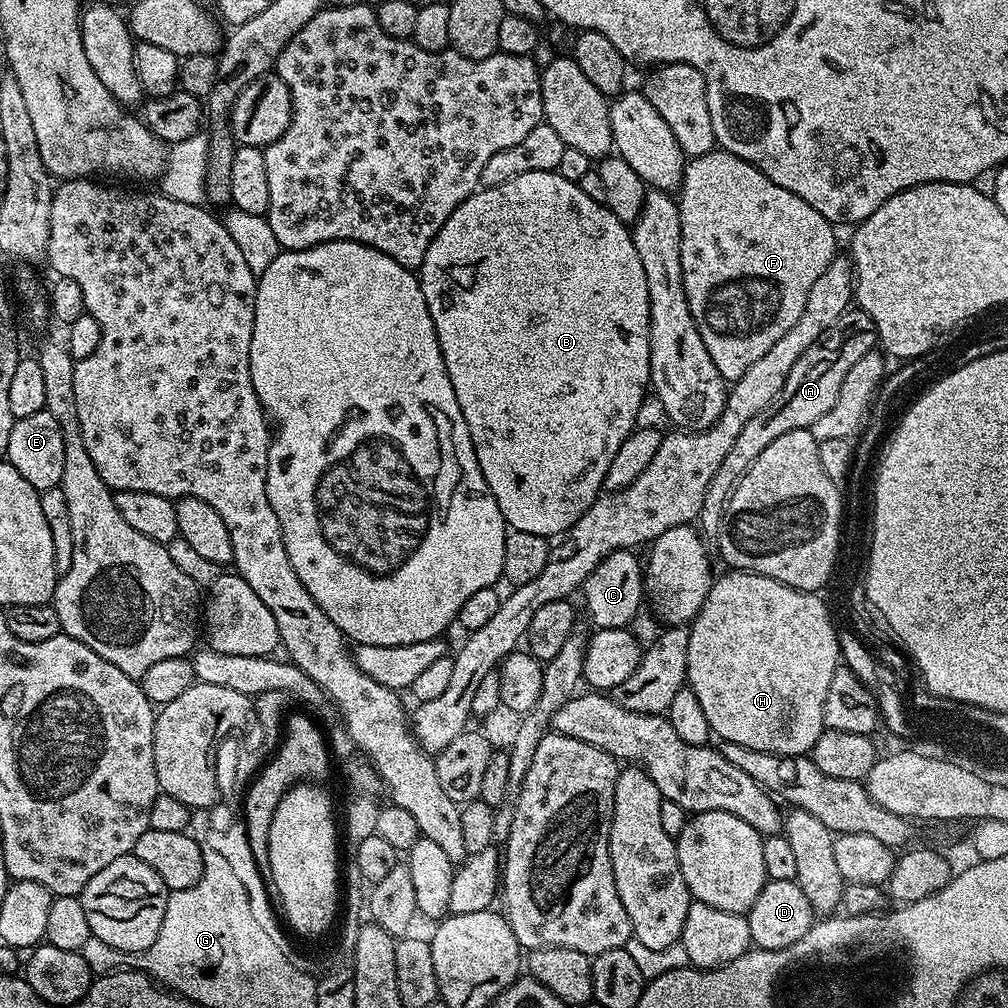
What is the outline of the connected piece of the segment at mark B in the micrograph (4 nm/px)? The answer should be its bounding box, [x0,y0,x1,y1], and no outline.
[418,171,652,537]

